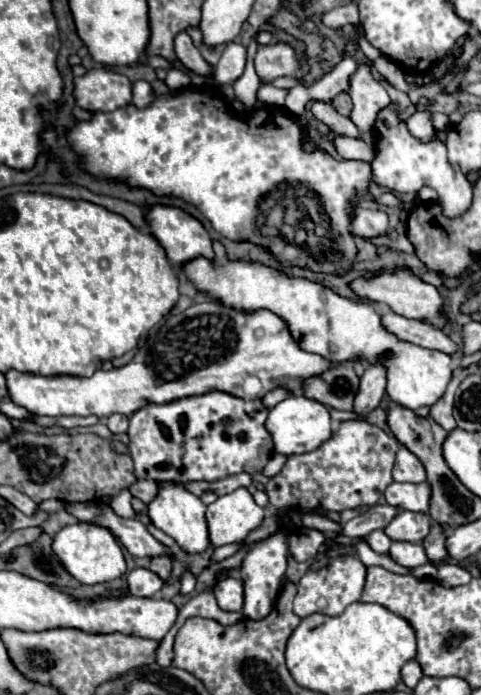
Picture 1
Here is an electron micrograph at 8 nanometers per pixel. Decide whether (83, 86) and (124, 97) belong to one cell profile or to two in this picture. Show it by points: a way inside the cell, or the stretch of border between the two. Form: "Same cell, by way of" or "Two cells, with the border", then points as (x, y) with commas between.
Same cell, by way of (104, 96)

